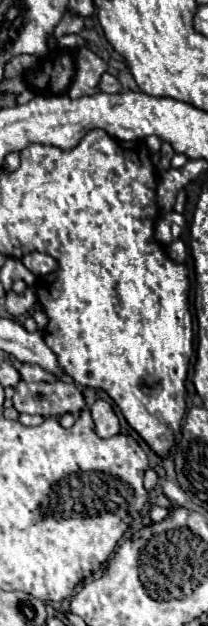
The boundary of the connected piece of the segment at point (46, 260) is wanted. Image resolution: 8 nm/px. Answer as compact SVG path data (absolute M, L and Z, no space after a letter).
M30 252L22 258L22 262L36 276L44 276L44 274L50 274L56 270L56 260L42 252Z

